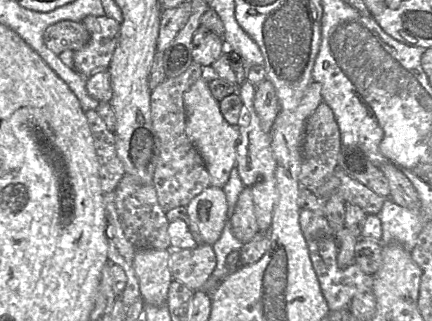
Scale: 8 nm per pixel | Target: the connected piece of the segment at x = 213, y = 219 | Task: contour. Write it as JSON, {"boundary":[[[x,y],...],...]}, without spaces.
{"boundary":[[[209,186],[186,206],[187,215],[197,226],[204,243],[213,245],[227,220],[228,204],[222,188]]]}

